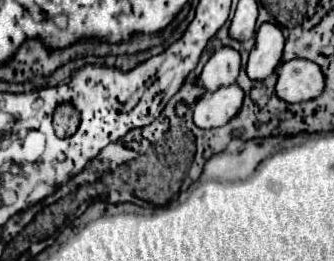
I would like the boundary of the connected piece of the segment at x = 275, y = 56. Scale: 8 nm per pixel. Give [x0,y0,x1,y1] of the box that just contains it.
[247,24,285,80]

